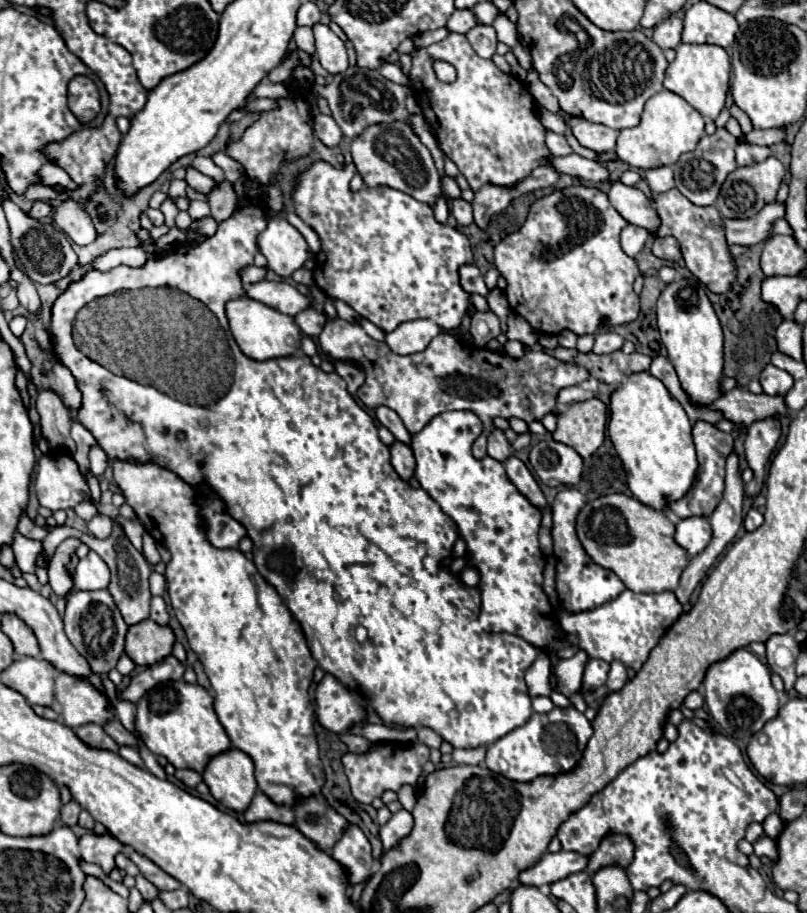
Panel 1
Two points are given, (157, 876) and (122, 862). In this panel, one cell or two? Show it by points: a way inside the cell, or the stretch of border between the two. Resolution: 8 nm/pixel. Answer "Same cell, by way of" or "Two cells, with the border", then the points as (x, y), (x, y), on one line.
Two cells, with the border (121, 852), (125, 857), (135, 862), (135, 865), (140, 870), (140, 874)

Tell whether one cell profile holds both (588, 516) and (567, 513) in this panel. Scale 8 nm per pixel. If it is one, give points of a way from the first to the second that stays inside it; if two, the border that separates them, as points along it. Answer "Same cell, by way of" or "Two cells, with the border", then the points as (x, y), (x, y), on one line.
Two cells, with the border (590, 498), (577, 515), (577, 537), (585, 553), (591, 558), (591, 561), (594, 561), (603, 569), (613, 571), (626, 587)

